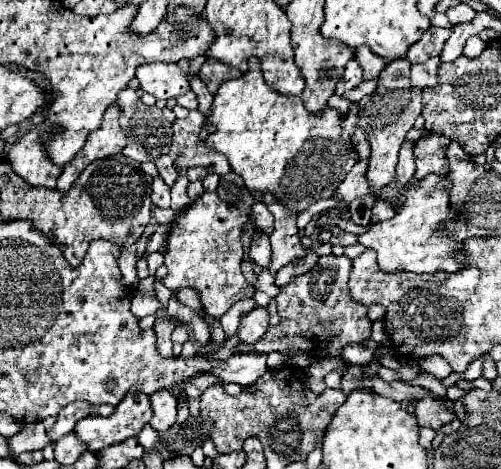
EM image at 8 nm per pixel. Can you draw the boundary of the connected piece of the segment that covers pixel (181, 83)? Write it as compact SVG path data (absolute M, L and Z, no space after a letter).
M147 63L137 67L141 89L157 99L179 97L189 91L189 75L177 63Z

